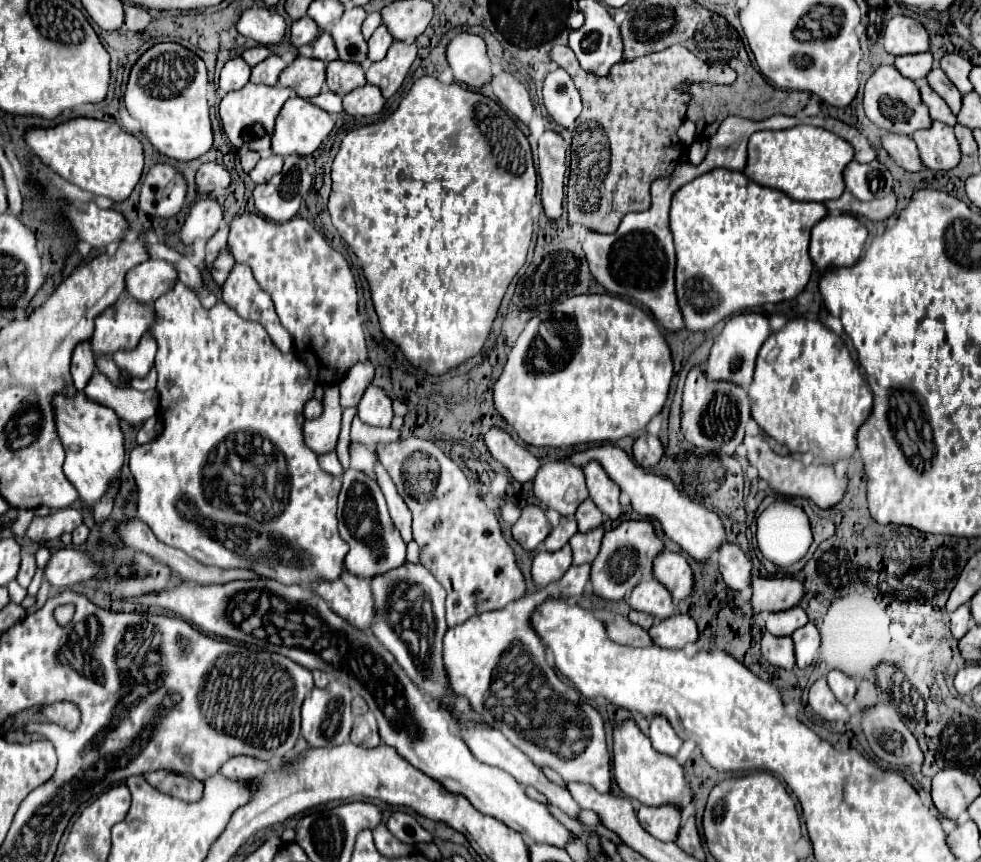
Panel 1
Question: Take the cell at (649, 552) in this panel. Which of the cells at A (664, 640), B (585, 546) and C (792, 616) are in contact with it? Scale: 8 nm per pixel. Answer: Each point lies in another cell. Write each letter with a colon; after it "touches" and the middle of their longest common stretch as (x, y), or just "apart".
A: apart
B: touches (600, 545)
C: apart

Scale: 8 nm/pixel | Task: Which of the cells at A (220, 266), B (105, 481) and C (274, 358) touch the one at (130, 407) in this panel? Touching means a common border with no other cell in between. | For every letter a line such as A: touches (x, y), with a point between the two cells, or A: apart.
A: apart
B: touches (101, 404)
C: touches (158, 401)

